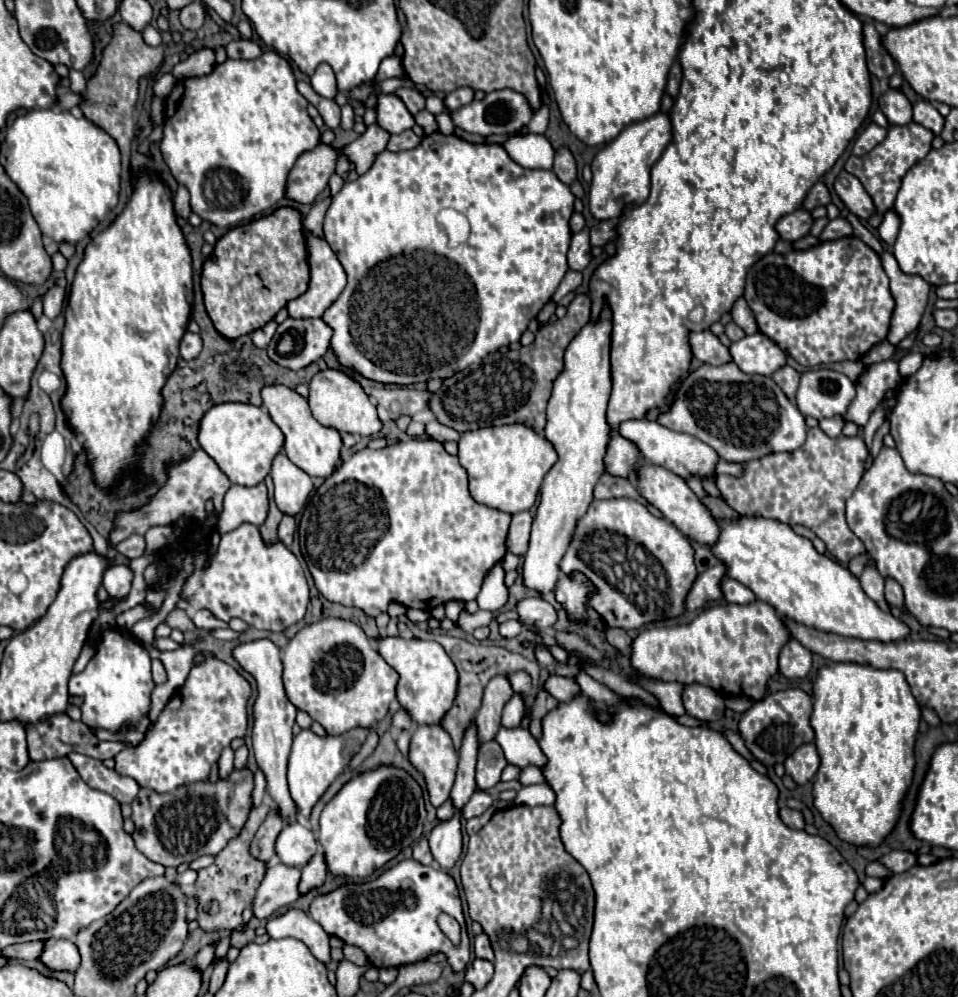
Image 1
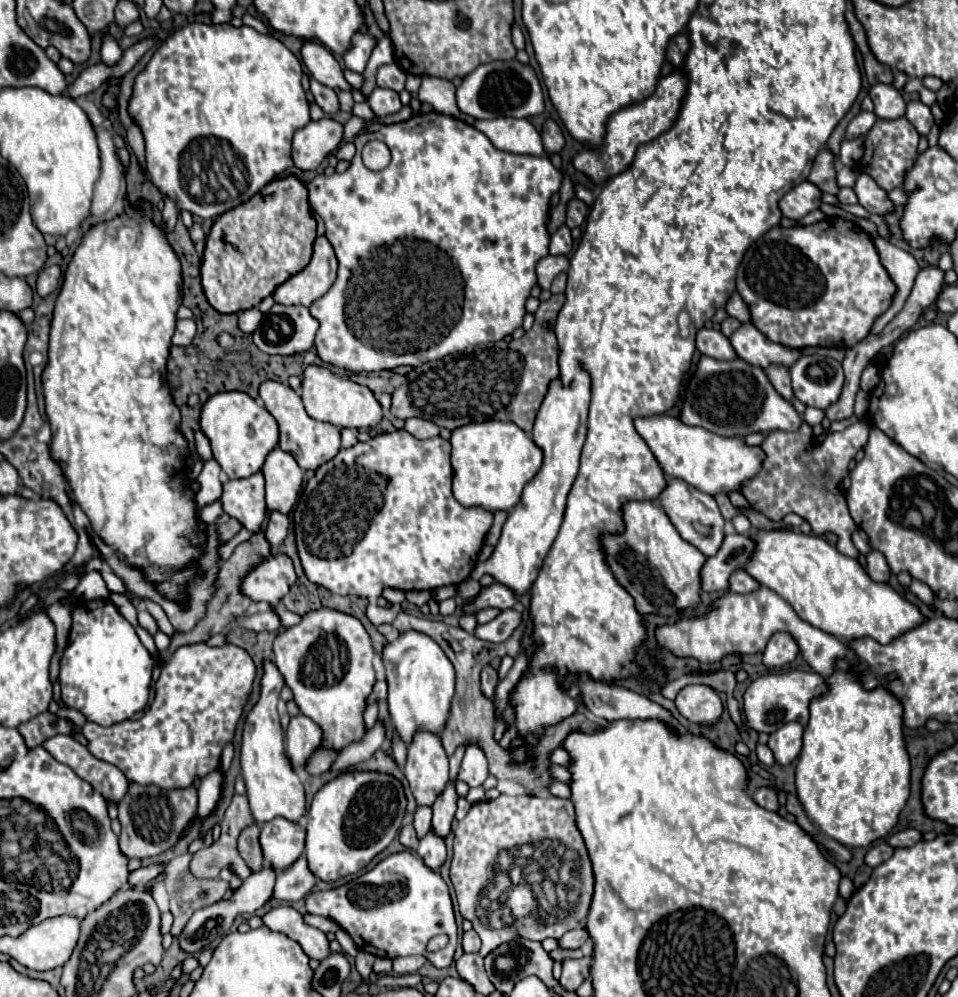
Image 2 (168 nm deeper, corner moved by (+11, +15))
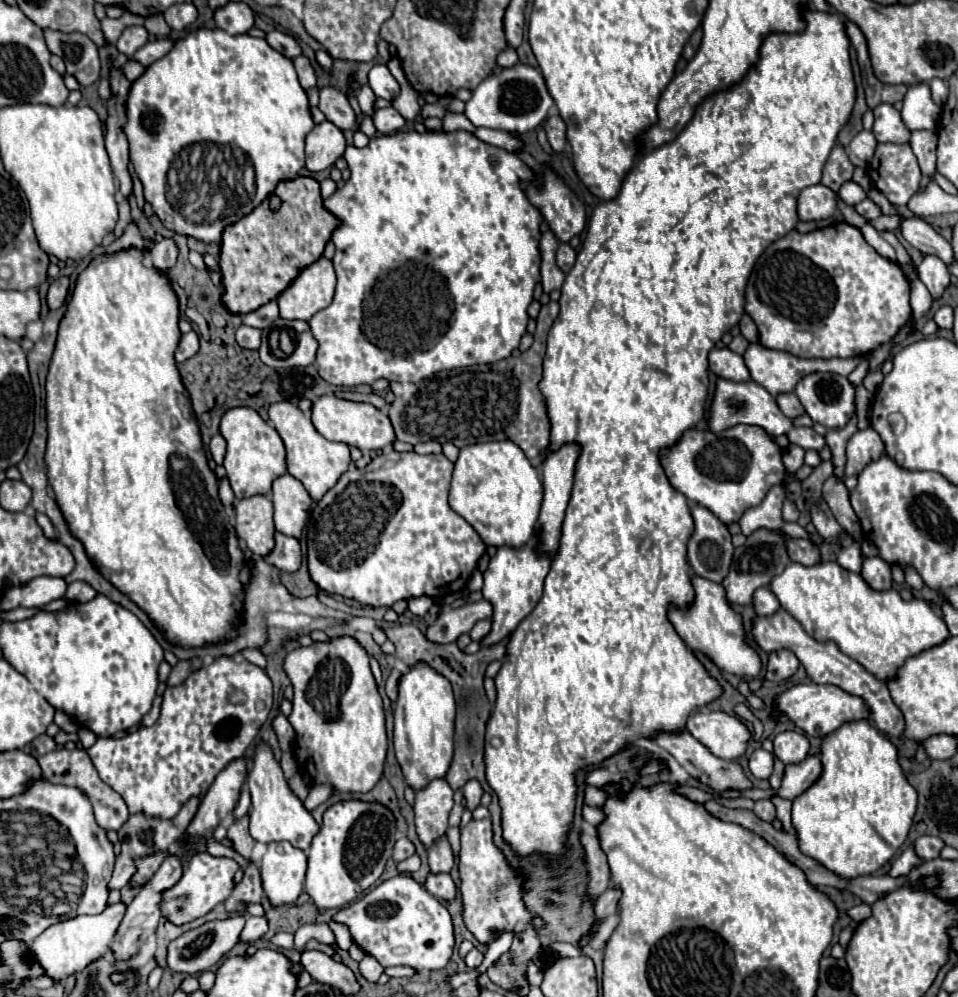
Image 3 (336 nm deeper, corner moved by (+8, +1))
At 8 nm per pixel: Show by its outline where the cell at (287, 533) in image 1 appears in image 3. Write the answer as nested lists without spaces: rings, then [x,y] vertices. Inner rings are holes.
[[[277,533],[275,541],[277,541],[277,545],[275,545],[273,553],[267,555],[267,561],[281,571],[295,573],[301,567],[301,561],[303,561],[299,541],[293,539],[293,537],[287,537],[283,533]]]

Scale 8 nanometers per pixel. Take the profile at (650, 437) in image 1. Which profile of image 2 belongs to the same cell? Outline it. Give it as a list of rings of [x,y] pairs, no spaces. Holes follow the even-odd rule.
[[[668,415],[636,417],[634,427],[668,477],[684,479],[686,483],[708,495],[738,491],[744,479],[750,479],[758,473],[764,459],[760,447],[746,447],[742,439],[720,437],[702,427],[684,425],[680,419]]]

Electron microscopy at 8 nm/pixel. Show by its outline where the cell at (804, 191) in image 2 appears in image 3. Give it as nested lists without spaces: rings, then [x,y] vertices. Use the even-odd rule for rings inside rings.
[[[817,183],[807,187],[799,195],[799,219],[801,221],[821,221],[833,217],[837,211],[837,197],[835,191]]]

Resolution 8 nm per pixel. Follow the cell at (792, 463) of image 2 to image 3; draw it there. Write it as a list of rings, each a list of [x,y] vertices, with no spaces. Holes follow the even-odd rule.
[[[867,427],[863,431],[857,431],[849,443],[847,443],[847,475],[857,475],[859,469],[869,465],[875,459],[881,459],[885,455],[885,445],[881,437],[875,433],[875,429]]]

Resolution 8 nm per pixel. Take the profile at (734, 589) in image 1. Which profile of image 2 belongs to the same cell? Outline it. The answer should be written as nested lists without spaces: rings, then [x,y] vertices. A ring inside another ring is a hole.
[[[736,569],[730,575],[730,591],[734,593],[750,593],[758,587],[758,581],[754,581],[744,569]]]

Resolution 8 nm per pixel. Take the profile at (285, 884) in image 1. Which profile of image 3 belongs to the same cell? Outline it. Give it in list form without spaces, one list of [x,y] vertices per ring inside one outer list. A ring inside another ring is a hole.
[[[235,915],[225,921],[209,921],[193,931],[183,933],[179,939],[171,941],[167,947],[167,967],[175,973],[189,973],[189,975],[211,969],[227,951],[231,951],[237,945],[243,925],[245,925],[245,917]]]

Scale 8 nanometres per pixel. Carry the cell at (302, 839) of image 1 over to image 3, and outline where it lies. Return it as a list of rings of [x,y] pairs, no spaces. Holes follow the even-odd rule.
[[[269,843],[259,871],[269,903],[273,907],[291,905],[303,893],[307,857],[291,843]]]

